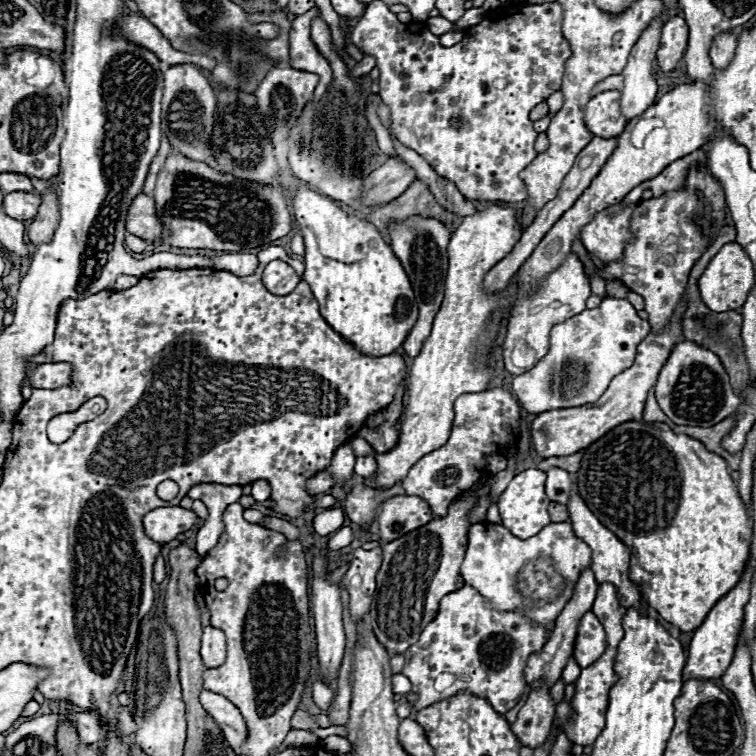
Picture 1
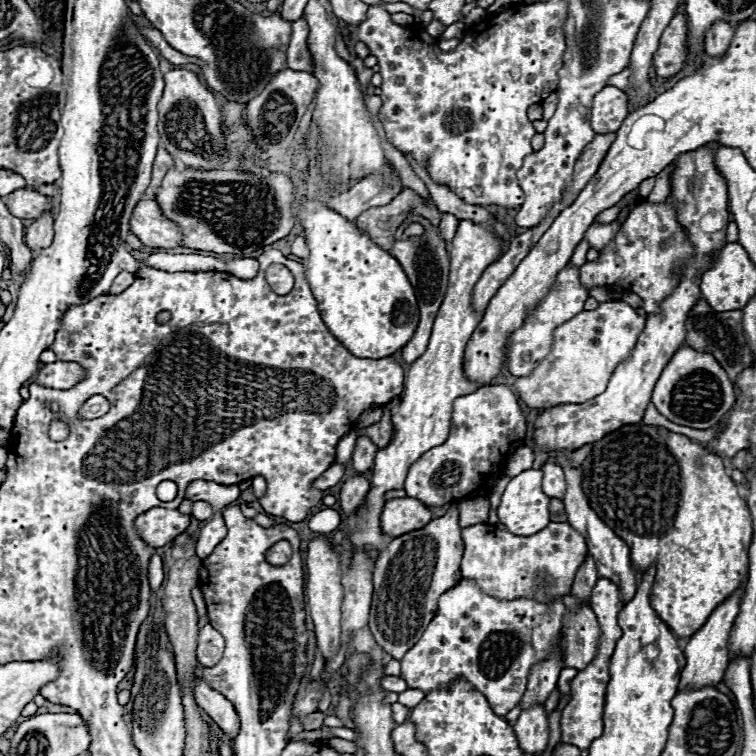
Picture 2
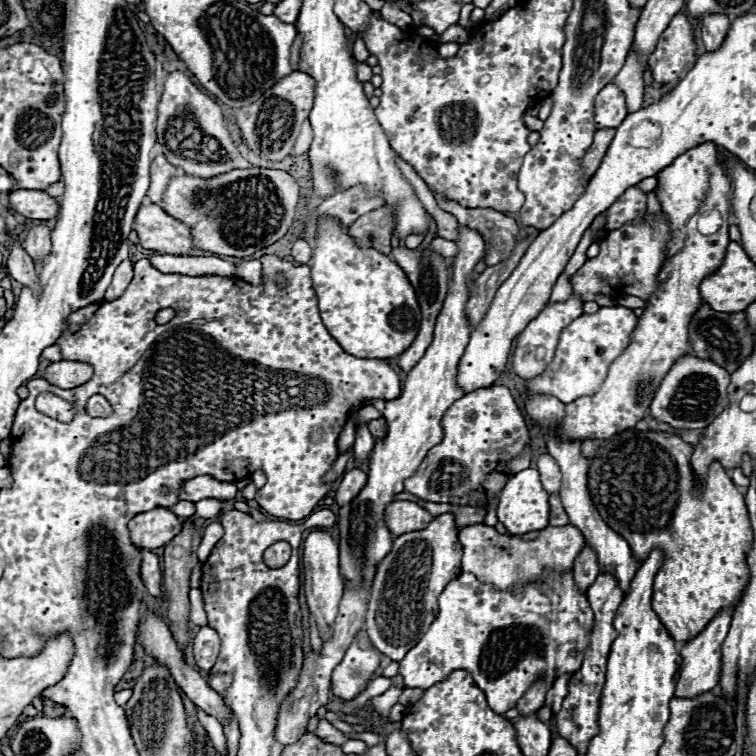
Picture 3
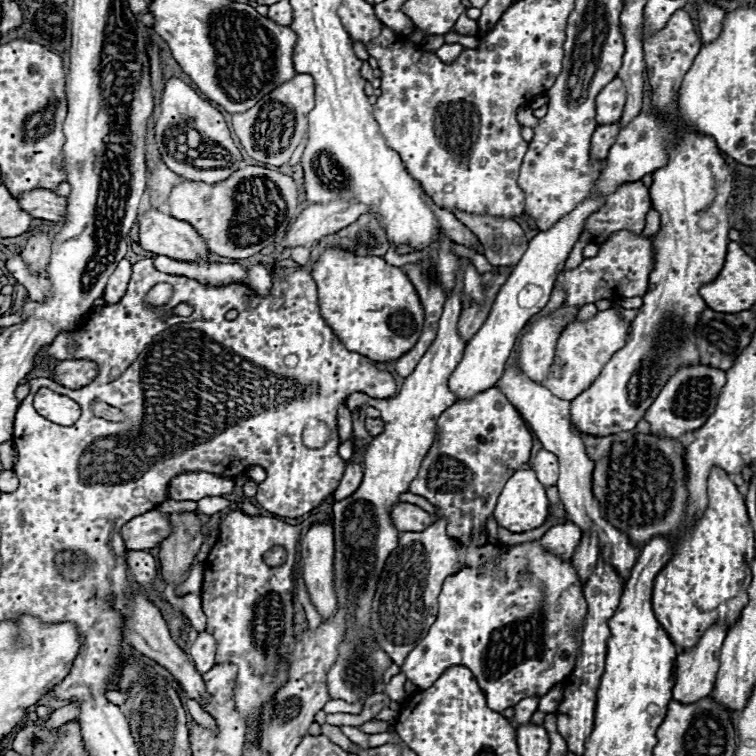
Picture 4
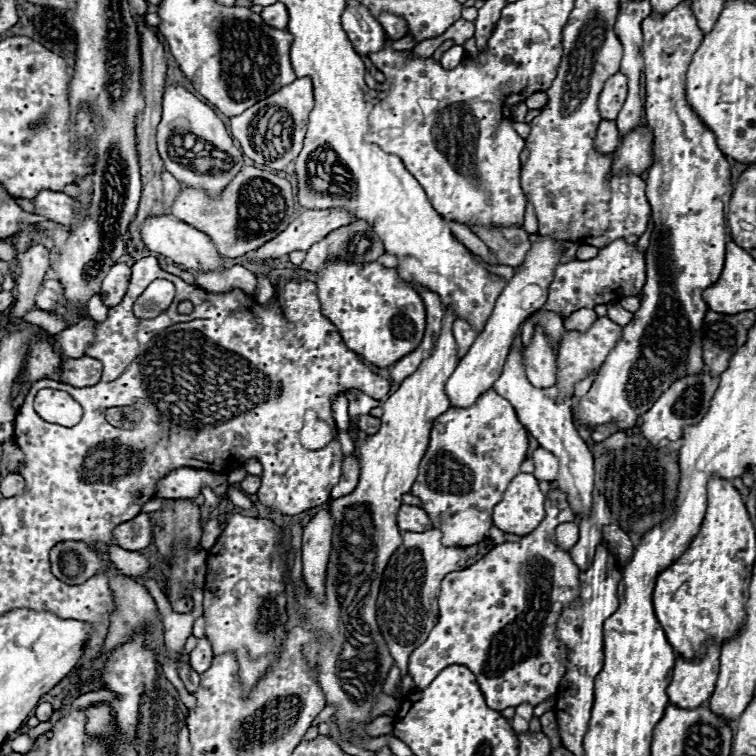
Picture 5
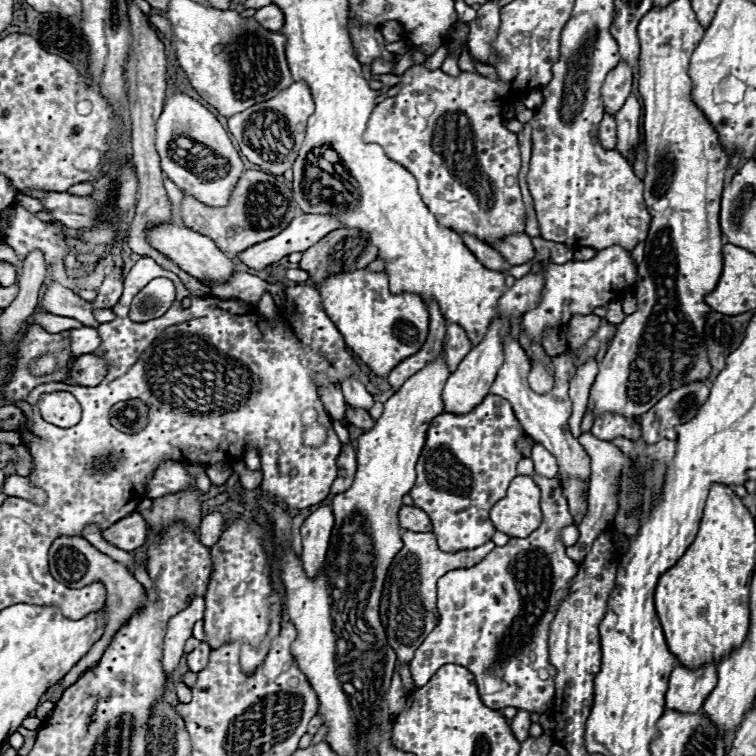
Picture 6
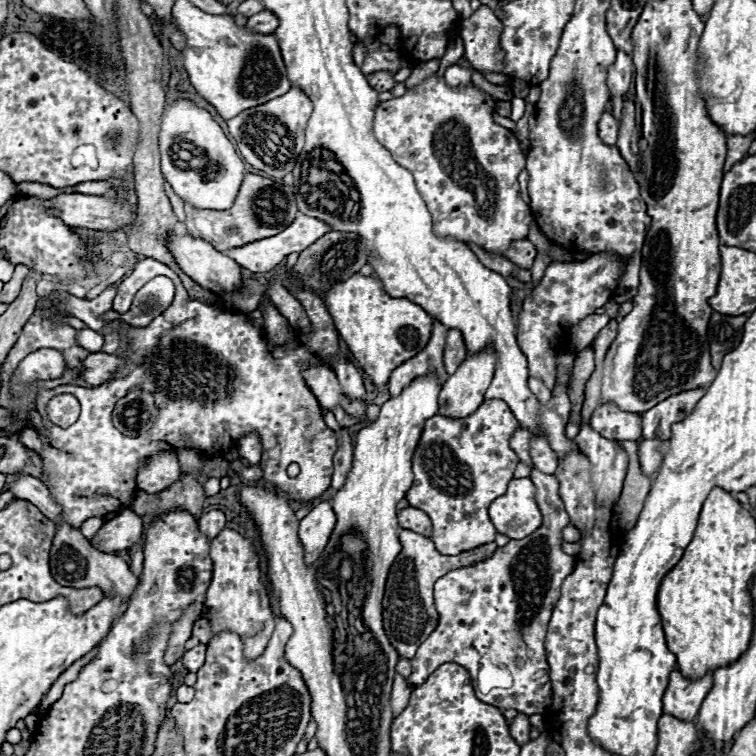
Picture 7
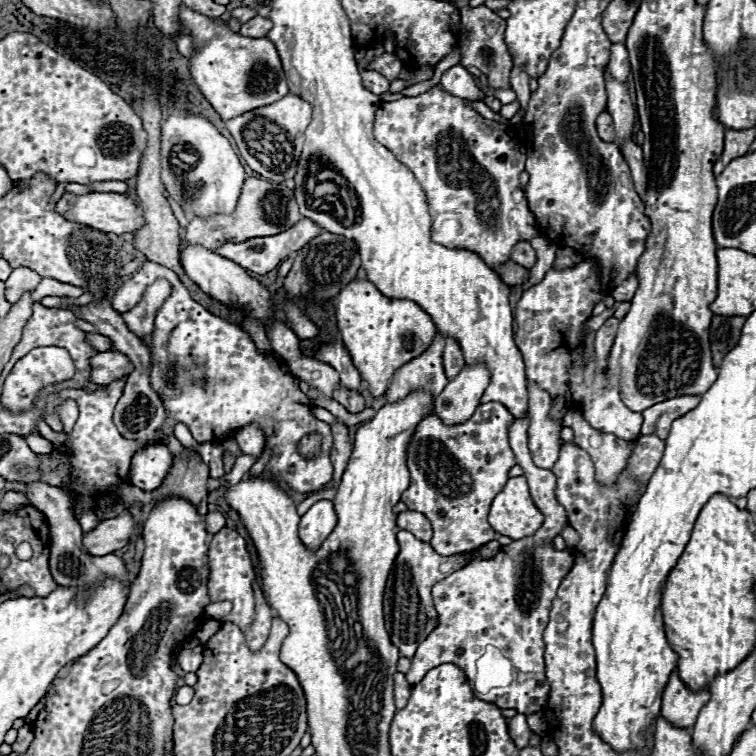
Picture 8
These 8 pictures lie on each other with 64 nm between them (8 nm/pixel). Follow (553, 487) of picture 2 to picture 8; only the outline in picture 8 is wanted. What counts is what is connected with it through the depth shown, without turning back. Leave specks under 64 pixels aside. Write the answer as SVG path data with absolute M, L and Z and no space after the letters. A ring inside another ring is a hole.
M536 382L530 386L530 428L528 428L528 446L534 458L534 464L550 470L558 460L560 450L560 426L550 418L552 398Z

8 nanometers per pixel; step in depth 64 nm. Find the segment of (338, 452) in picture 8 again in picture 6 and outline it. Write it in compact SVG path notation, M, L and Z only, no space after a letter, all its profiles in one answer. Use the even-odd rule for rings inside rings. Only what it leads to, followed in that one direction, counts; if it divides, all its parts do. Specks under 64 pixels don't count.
M344 446L344 450L338 456L338 478L332 484L332 494L346 492L356 476L356 452L352 446Z

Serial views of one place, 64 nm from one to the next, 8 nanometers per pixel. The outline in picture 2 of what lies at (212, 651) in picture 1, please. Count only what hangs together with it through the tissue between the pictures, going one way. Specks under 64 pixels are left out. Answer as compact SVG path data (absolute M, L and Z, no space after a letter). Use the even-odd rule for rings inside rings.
M210 624L204 626L200 630L200 636L198 636L198 662L204 666L204 668L212 668L220 662L222 654L224 654L224 638L218 630L214 630Z

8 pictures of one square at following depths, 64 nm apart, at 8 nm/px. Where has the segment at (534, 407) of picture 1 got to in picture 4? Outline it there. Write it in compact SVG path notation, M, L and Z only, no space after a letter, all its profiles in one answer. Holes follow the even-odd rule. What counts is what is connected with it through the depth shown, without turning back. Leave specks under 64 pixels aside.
M608 308L598 312L594 318L584 320L584 322L572 322L566 326L566 330L560 334L558 338L558 346L556 346L556 358L554 364L550 368L550 374L546 380L542 380L540 384L544 388L548 388L554 396L562 398L562 400L572 400L578 394L582 394L584 390L588 390L594 380L602 374L604 364L618 352L624 348L626 344L626 336L628 336L628 328L630 322L622 320L620 312Z

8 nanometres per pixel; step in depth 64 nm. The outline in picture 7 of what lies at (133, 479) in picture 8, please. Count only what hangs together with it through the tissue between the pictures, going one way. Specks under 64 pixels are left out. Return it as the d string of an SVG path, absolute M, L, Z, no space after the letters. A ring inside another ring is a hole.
M156 454L140 466L138 486L146 494L158 494L182 478L182 470L176 454Z

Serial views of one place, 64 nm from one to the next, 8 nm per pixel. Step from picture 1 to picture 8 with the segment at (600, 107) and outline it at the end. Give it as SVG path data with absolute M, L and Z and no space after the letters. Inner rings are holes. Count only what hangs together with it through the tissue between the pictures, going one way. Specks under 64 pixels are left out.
M612 44L612 58L608 62L608 72L614 80L626 82L630 74L630 62L628 62L628 52L626 46L622 44Z

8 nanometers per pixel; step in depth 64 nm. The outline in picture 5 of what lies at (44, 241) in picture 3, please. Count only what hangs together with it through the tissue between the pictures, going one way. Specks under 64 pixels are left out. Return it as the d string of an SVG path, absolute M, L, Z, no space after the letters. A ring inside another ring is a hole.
M34 244L18 256L18 264L22 268L22 276L16 278L18 296L12 304L10 318L22 318L26 312L34 308L36 290L50 268L50 250L42 244Z

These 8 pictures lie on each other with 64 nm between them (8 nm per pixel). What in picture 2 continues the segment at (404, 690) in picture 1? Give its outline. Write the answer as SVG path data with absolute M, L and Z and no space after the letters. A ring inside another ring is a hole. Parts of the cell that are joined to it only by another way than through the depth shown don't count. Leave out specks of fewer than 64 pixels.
M386 676L382 682L382 688L384 690L388 690L388 692L404 692L404 690L408 690L408 684L404 682L404 678L402 676Z

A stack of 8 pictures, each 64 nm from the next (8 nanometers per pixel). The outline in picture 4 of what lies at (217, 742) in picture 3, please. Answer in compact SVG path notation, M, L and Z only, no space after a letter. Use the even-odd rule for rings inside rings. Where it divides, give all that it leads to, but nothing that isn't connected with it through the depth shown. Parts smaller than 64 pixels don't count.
M192 699L188 700L189 701L187 701L186 706L193 720L203 725L204 727L210 729L211 731L215 732L217 730L215 720L202 709L198 702Z

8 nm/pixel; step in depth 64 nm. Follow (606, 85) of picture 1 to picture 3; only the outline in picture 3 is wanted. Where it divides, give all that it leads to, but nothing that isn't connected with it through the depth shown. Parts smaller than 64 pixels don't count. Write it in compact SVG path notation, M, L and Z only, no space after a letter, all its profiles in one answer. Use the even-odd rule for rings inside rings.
M634 52L628 54L624 68L614 76L612 84L620 86L626 94L626 106L628 112L636 112L642 108L642 96L644 96L644 82L642 82L642 70L638 64L638 58Z

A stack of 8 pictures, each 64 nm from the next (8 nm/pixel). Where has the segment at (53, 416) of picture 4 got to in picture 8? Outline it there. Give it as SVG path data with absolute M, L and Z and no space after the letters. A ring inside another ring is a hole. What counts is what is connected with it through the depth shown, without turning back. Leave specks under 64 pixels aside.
M64 400L58 406L58 416L64 422L64 430L70 430L74 426L74 422L78 420L78 406L74 400Z

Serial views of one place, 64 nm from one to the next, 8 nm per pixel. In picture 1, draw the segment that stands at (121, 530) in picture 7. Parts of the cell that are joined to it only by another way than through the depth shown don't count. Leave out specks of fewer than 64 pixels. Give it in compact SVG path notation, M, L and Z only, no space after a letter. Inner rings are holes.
M164 506L148 512L142 520L146 534L160 544L174 540L178 534L190 530L196 524L198 516L192 510L180 506Z

